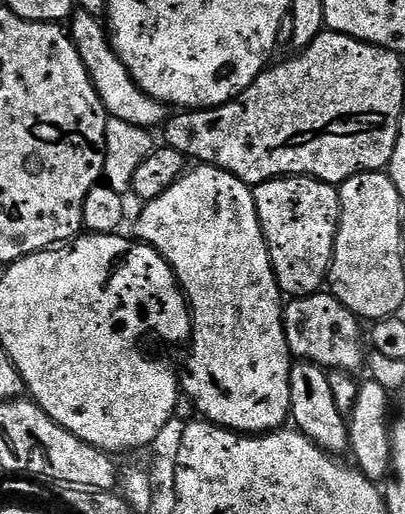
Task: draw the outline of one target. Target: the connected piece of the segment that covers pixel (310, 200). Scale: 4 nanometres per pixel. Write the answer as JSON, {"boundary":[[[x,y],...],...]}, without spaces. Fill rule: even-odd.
{"boundary":[[[284,176],[257,185],[254,201],[279,288],[290,298],[319,291],[327,283],[330,263],[334,261],[340,219],[338,188],[313,176]]]}

